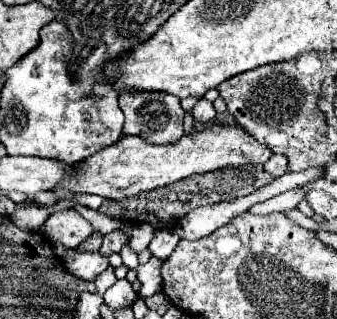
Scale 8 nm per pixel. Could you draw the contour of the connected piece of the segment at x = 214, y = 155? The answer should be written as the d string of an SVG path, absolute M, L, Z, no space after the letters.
M237 123L225 125L209 125L203 129L193 127L191 133L185 133L179 141L169 145L153 145L139 135L123 135L115 145L101 149L99 153L91 155L87 161L79 165L79 175L71 181L63 181L55 187L55 193L61 199L67 199L71 193L95 193L105 199L125 199L133 197L143 191L151 191L157 187L171 185L195 173L207 173L221 167L233 165L263 165L273 151L259 143L253 135L249 135Z

